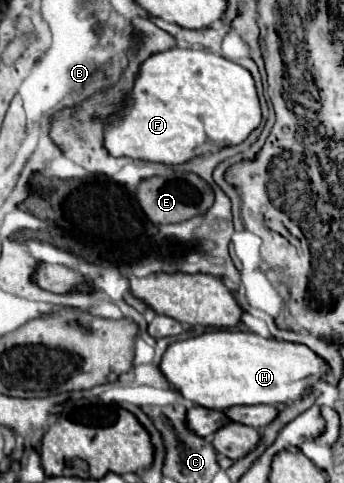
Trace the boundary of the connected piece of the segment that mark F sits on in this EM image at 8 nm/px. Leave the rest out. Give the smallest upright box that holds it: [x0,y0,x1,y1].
[104,49,262,165]

